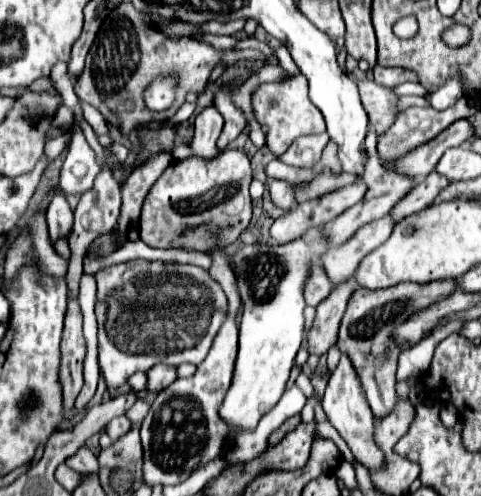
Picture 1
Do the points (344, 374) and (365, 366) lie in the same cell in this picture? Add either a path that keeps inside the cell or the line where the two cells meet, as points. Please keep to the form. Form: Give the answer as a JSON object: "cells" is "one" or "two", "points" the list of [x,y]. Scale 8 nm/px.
{"cells":"two","points":[[341,355],[346,355],[350,359],[352,366],[354,366],[354,370],[356,370],[356,374],[367,396],[370,410],[372,410],[376,420]]}

